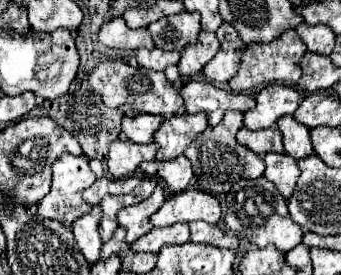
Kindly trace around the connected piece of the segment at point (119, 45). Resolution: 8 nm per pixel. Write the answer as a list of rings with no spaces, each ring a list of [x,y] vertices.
[[[114,17],[102,25],[98,39],[112,49],[154,49],[154,41],[146,29],[130,29],[122,17]]]

